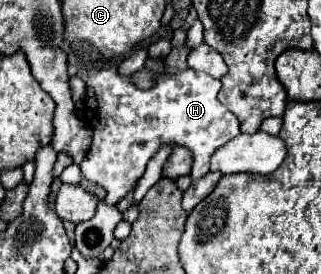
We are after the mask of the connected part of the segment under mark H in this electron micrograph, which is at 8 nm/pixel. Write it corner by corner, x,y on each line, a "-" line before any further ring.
149,59
145,65
155,73
155,85
149,91
141,91
129,77
121,77
115,65
87,81
87,121
93,129
93,143
81,163
81,173
85,179
105,187
109,205
119,203
141,179
147,161
161,143
191,149
191,177
199,179
209,171
213,151
239,133
237,117
217,101
221,81
191,69
175,77
163,77
163,61
159,59

